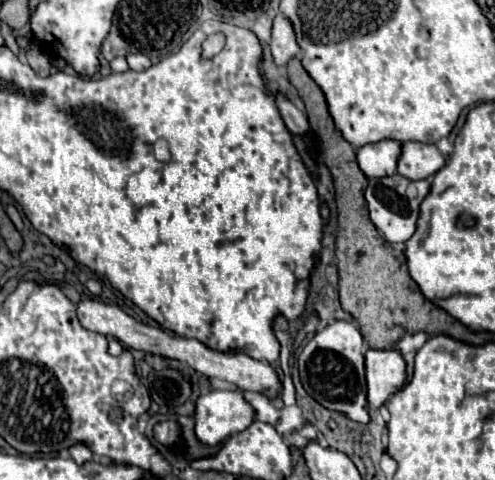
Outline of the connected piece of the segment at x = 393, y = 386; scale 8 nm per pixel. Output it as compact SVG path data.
M398 348L366 350L366 380L370 408L380 408L406 384L406 360Z

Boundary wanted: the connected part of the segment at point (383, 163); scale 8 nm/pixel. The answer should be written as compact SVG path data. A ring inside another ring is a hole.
M382 140L362 146L358 150L358 166L368 178L384 178L396 174L398 158L402 154L402 142Z

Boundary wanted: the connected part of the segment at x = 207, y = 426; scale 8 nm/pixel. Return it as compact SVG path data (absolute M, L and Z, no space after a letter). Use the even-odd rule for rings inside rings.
M210 390L208 394L200 396L196 400L196 436L200 438L200 442L214 446L218 442L222 442L224 438L228 438L230 434L238 434L242 430L246 430L252 422L254 422L254 408L252 404L244 398L242 390Z

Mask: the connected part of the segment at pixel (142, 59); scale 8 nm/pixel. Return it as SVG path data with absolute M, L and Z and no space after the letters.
M128 54L126 60L128 60L132 70L146 70L146 68L152 66L152 62L144 54Z

